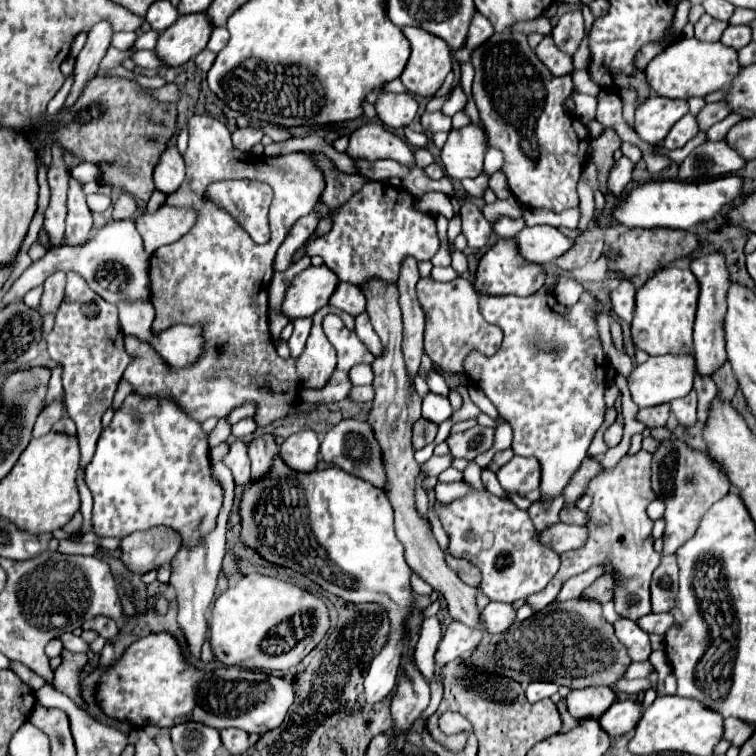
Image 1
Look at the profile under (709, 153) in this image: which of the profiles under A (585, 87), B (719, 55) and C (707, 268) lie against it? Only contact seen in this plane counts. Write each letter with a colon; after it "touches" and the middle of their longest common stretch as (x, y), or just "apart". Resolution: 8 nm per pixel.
A: apart
B: apart
C: apart

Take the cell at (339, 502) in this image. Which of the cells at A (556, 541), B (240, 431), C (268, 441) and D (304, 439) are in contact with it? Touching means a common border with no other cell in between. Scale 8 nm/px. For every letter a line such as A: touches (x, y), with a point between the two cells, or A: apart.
A: apart
B: apart
C: touches (268, 469)
D: touches (292, 467)

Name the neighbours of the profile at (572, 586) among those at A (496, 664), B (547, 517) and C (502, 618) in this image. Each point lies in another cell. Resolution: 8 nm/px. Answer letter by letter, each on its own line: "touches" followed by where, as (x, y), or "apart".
A: touches (568, 599)
B: apart
C: apart

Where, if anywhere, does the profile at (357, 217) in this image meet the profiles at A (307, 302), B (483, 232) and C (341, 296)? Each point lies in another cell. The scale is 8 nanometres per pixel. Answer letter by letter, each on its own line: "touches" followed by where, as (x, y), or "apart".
A: touches (332, 271)
B: apart
C: touches (350, 282)

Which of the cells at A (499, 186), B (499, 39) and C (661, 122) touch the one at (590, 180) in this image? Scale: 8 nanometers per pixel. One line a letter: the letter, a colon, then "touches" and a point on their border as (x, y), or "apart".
A: apart
B: touches (577, 184)
C: apart

